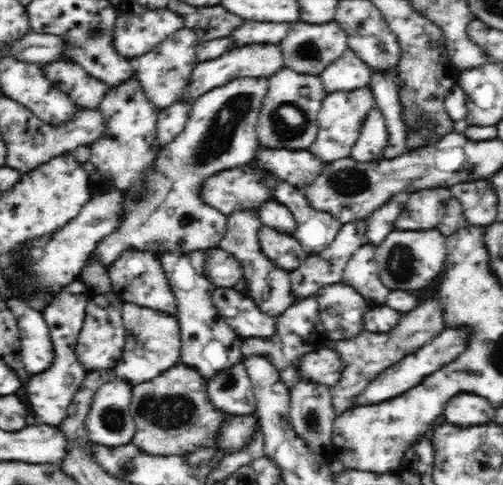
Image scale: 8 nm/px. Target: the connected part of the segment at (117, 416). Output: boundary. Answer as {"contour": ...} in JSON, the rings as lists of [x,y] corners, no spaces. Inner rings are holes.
{"contour":[[[112,378],[97,390],[89,413],[85,420],[87,435],[91,443],[105,447],[117,447],[130,444],[136,425],[133,421],[130,405],[132,402],[132,385],[123,379]]]}

